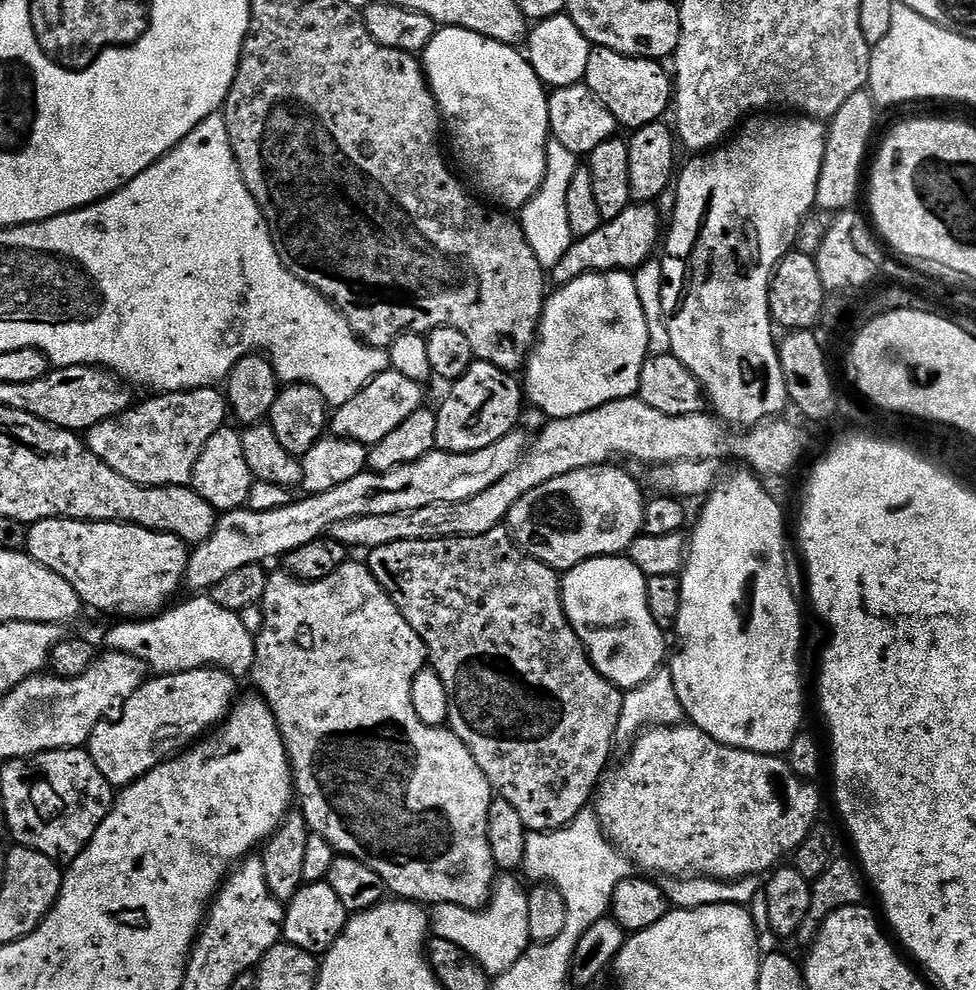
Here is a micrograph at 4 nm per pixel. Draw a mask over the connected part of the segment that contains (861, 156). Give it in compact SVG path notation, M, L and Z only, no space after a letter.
M865 90L851 96L843 104L842 110L838 110L838 114L833 116L827 125L828 141L826 142L826 150L818 174L818 186L816 187L815 207L819 211L839 214L855 205L852 203L855 202L856 195L860 192L860 171L864 168L864 159L868 156L868 143L871 142L872 131L876 128L876 111L878 111L878 105L873 100L872 93Z

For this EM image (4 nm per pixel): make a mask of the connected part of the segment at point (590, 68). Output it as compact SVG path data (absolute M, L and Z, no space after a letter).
M593 47L586 62L583 83L603 102L606 110L614 114L617 125L635 130L655 124L664 111L669 111L674 100L674 80L663 66L655 60L639 60L633 56L623 56L614 50Z

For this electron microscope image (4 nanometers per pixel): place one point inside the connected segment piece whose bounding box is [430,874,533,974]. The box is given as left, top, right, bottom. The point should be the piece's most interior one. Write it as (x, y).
(498, 935)

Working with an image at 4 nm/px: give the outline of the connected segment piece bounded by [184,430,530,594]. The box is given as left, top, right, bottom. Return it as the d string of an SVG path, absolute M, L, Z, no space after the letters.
M514 430L498 442L490 446L482 446L482 450L473 452L441 452L434 450L418 462L410 462L406 466L398 466L389 472L374 472L366 470L358 474L358 478L350 478L350 482L342 482L342 486L334 486L334 490L325 492L314 492L305 495L305 500L293 499L290 504L280 509L266 510L265 513L256 513L250 507L237 508L234 512L223 513L216 521L214 534L206 538L206 542L195 545L188 557L188 569L184 572L184 584L192 587L196 594L207 593L222 578L234 574L234 570L242 570L242 566L251 564L264 564L275 558L283 558L290 550L298 550L298 546L306 546L306 542L314 542L321 539L338 522L346 522L346 518L362 518L370 514L398 514L410 510L422 510L422 506L434 506L442 502L466 502L482 490L490 490L494 482L506 478L514 466L528 451L530 447L530 436L521 430Z

